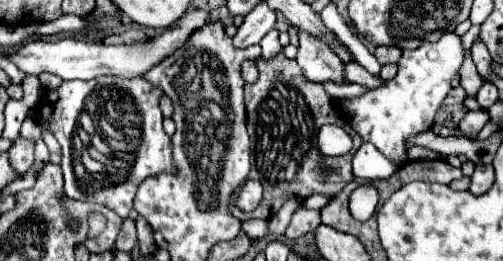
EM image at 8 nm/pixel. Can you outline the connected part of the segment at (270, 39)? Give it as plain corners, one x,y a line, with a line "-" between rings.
272,29
262,41
260,41
260,47
262,47
262,59
270,59
270,57
276,57
282,47
278,43
278,31

